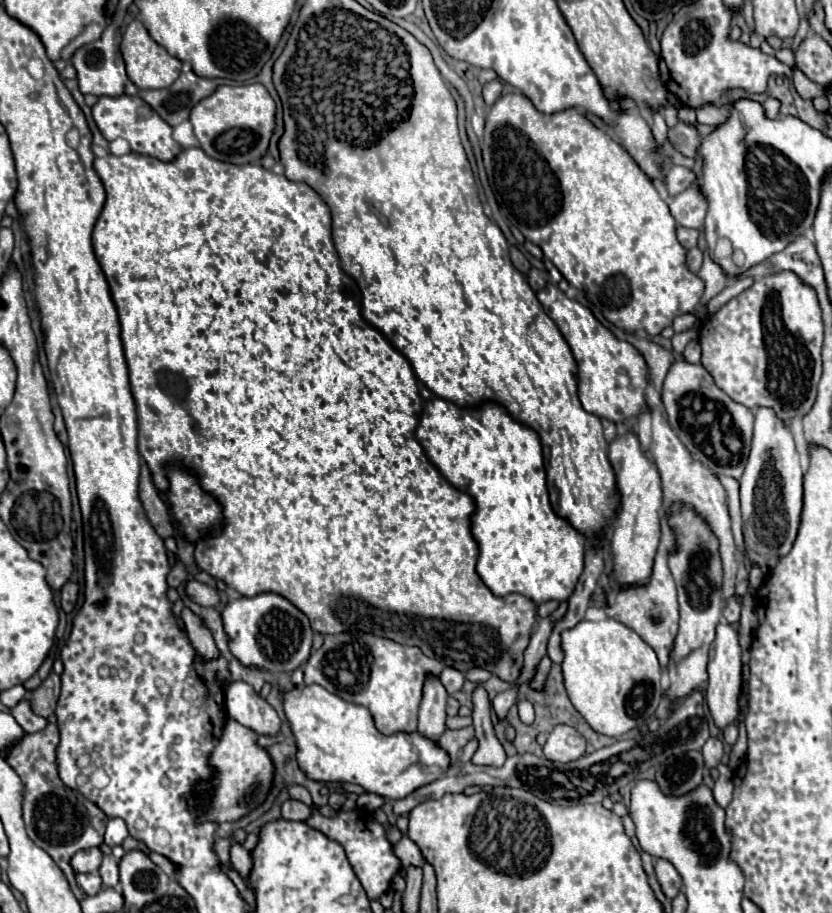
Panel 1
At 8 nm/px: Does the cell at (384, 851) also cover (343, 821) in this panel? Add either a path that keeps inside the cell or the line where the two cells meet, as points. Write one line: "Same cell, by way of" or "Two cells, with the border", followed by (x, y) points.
Same cell, by way of (361, 836)

